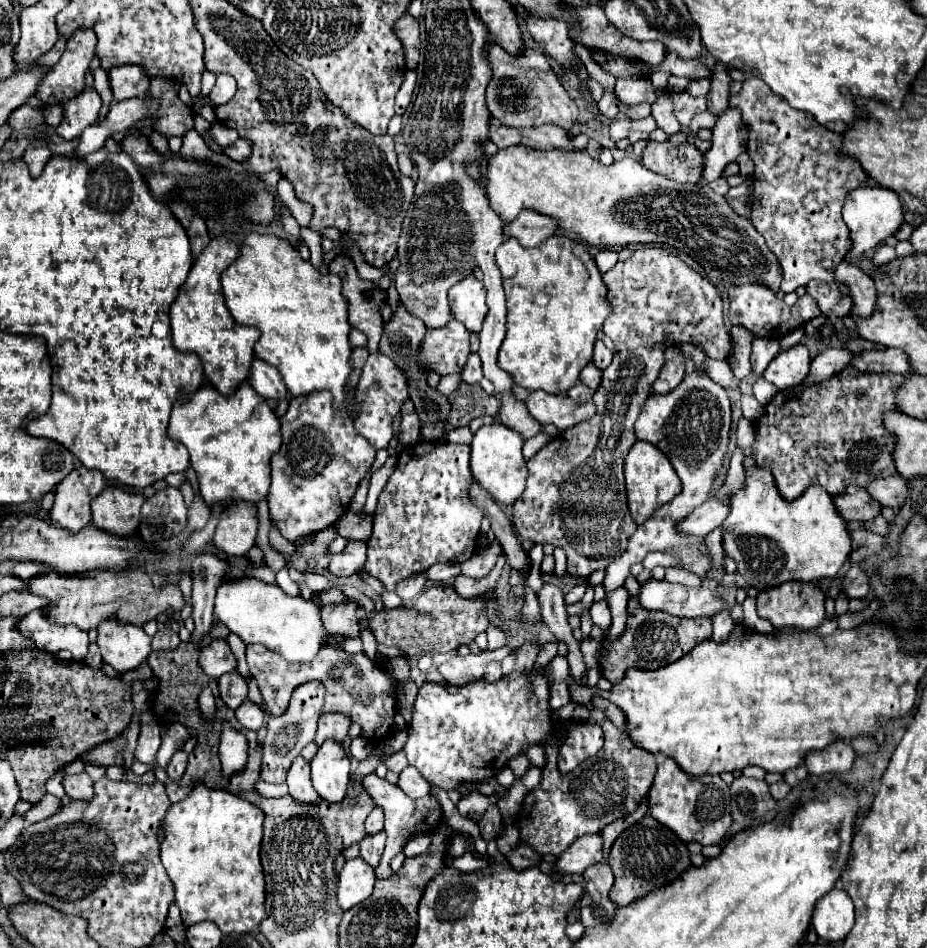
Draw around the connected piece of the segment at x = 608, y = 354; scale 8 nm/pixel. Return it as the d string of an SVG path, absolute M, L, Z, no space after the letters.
M597 339L597 343L595 343L595 353L593 353L593 363L603 371L603 369L611 363L611 359L613 359L613 351L609 351L609 349L603 345L603 341Z

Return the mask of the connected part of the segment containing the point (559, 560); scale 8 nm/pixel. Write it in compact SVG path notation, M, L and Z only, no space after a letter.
M555 549L553 557L555 557L555 569L553 569L553 575L555 575L555 577L563 577L563 575L565 575L565 571L567 571L565 551L559 551L559 549Z

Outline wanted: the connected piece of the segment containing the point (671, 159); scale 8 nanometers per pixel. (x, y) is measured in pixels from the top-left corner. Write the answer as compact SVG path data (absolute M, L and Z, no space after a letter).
M649 143L641 155L641 163L659 173L667 175L677 183L699 183L703 171L703 155L695 145L683 143L671 147L669 143Z

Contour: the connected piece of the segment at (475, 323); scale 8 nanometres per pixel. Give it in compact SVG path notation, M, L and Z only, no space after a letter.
M467 277L448 291L451 313L461 321L469 333L479 333L487 315L485 291L475 277Z

